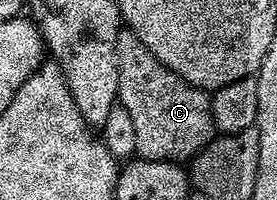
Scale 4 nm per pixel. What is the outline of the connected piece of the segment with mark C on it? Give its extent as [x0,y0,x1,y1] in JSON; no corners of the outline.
[116,30,214,161]

